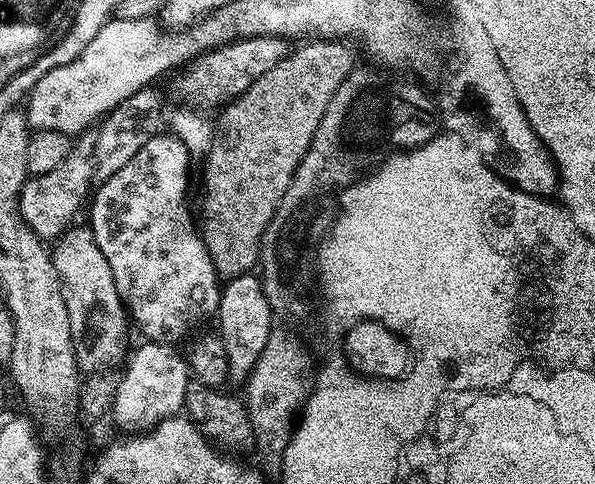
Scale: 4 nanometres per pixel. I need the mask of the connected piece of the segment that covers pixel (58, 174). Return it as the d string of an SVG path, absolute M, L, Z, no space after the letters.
M92 130L81 132L75 137L71 152L64 161L54 166L52 170L29 175L25 180L20 191L20 213L26 226L30 226L30 230L41 240L52 242L63 236L69 225L75 221L72 219L75 218L76 211L83 204L85 207L86 197L94 186L92 155L95 149L96 132Z

